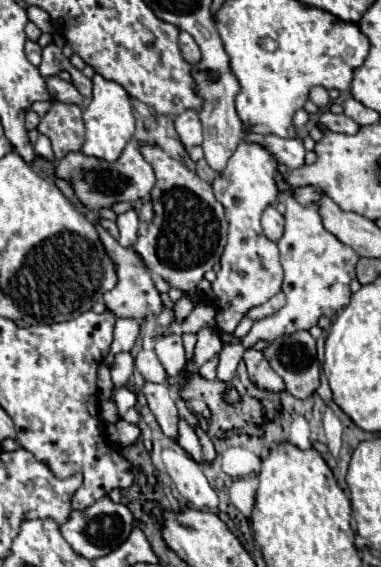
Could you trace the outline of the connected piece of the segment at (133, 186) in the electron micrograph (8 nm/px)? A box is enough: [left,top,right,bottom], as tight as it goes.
[57,139,155,209]

